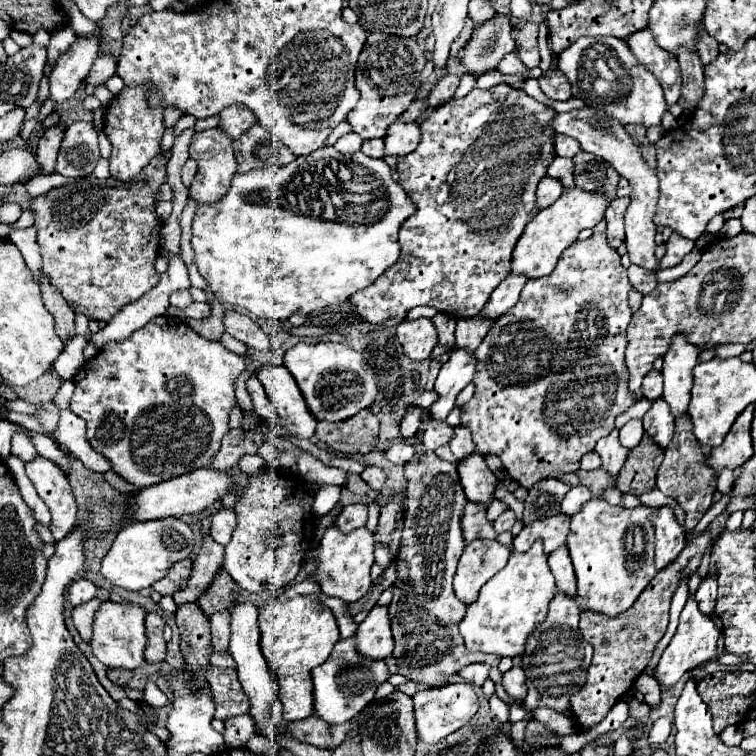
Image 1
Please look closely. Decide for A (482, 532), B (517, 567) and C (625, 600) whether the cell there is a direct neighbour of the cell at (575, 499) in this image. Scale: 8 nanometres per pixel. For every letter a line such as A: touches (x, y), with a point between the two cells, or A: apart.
A: apart
B: apart
C: touches (583, 506)

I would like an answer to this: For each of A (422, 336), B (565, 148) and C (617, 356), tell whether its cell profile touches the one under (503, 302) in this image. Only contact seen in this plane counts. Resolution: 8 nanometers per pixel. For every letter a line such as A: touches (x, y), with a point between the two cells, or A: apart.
A: apart
B: apart
C: touches (514, 304)

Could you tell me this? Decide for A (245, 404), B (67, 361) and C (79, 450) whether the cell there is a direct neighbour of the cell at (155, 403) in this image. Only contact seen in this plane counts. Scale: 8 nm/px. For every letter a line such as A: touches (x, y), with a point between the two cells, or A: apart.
A: touches (236, 382)
B: touches (78, 370)
C: touches (86, 428)

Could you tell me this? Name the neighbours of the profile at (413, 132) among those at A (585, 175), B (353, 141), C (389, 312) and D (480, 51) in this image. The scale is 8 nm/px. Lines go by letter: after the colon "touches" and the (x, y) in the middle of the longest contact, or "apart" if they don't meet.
A: apart
B: apart
C: touches (416, 146)
D: apart

